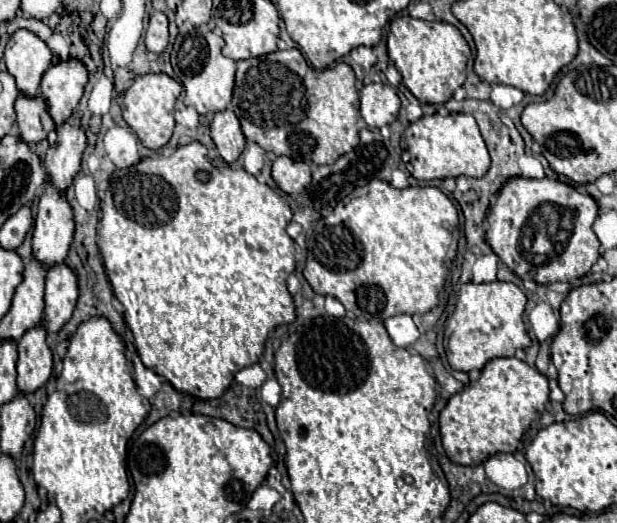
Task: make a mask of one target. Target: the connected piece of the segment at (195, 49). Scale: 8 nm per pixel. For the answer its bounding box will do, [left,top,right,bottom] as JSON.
[171,29,235,115]

